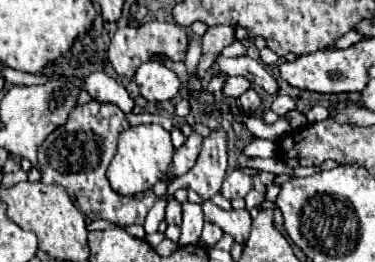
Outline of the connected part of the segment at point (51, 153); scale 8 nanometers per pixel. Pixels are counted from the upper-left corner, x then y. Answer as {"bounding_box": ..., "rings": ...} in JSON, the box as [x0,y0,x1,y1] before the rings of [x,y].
{"bounding_box":[37,98,157,226],"rings":[[[91,98],[87,104],[77,104],[69,114],[69,120],[61,128],[53,130],[39,148],[37,168],[41,172],[41,182],[61,184],[69,196],[73,190],[73,198],[79,210],[91,220],[109,220],[117,226],[143,224],[147,212],[157,202],[157,196],[151,190],[133,198],[119,196],[109,188],[105,178],[105,170],[117,152],[117,136],[129,126],[131,124],[125,112],[121,112],[117,104],[99,102],[95,98]]]}

